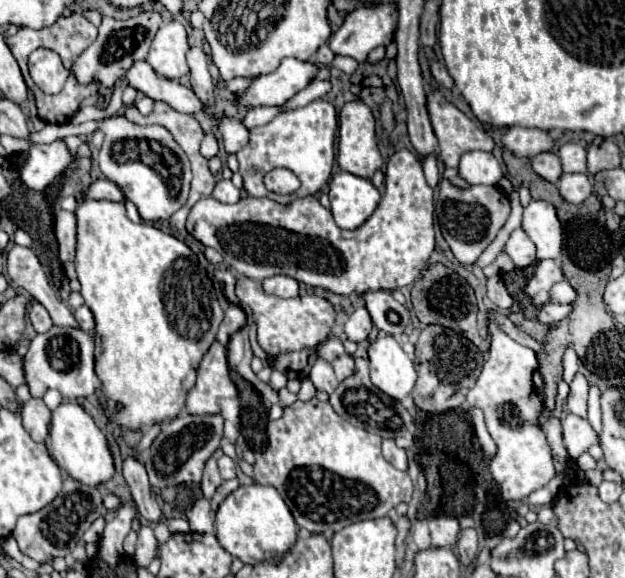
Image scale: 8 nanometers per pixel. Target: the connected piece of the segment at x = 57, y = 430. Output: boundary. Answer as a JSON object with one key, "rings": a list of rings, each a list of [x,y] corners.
{"rings":[[[61,403],[51,417],[51,445],[49,445],[49,455],[51,459],[65,469],[73,479],[81,481],[83,485],[97,487],[103,481],[109,481],[115,473],[113,469],[113,455],[109,451],[109,443],[101,429],[95,425],[89,413],[83,411],[81,405],[77,403]]]}

